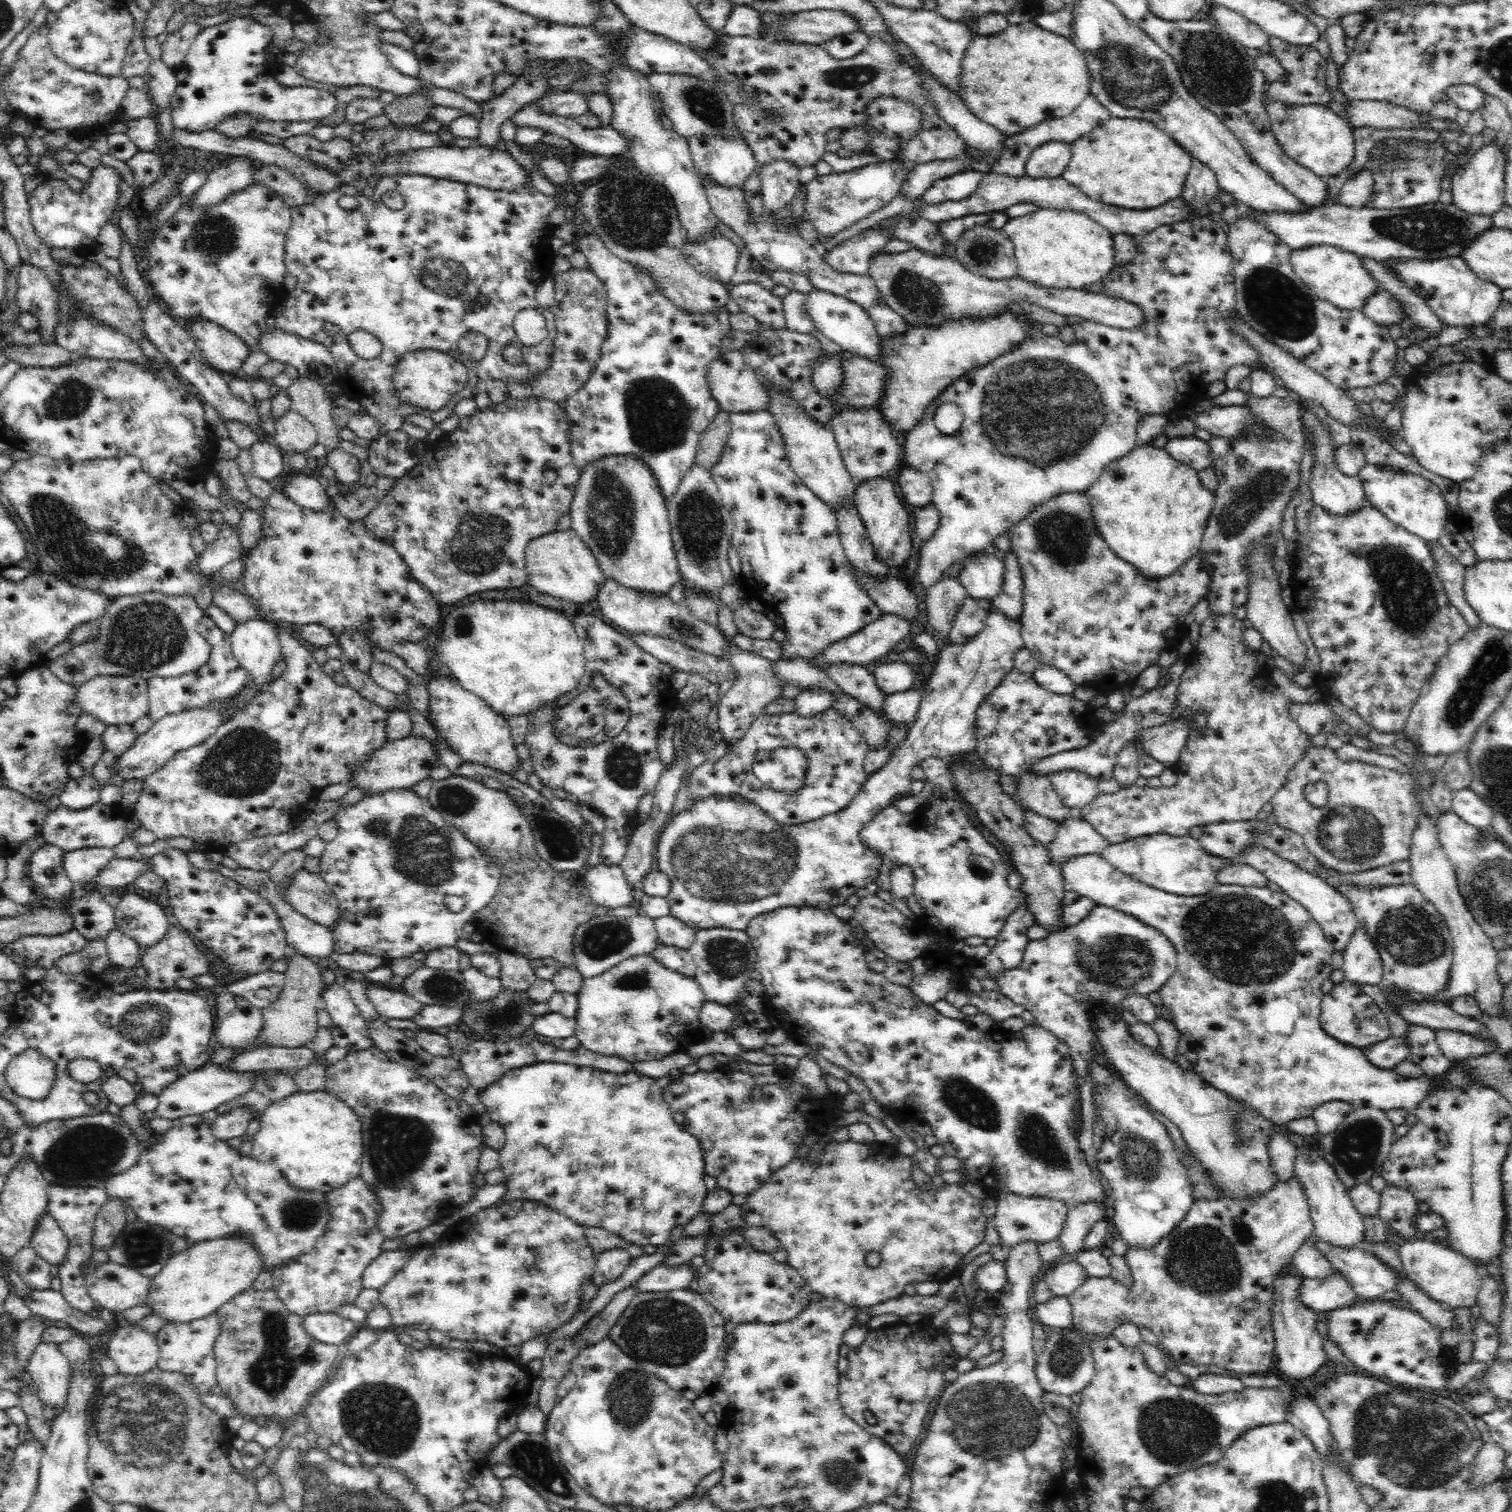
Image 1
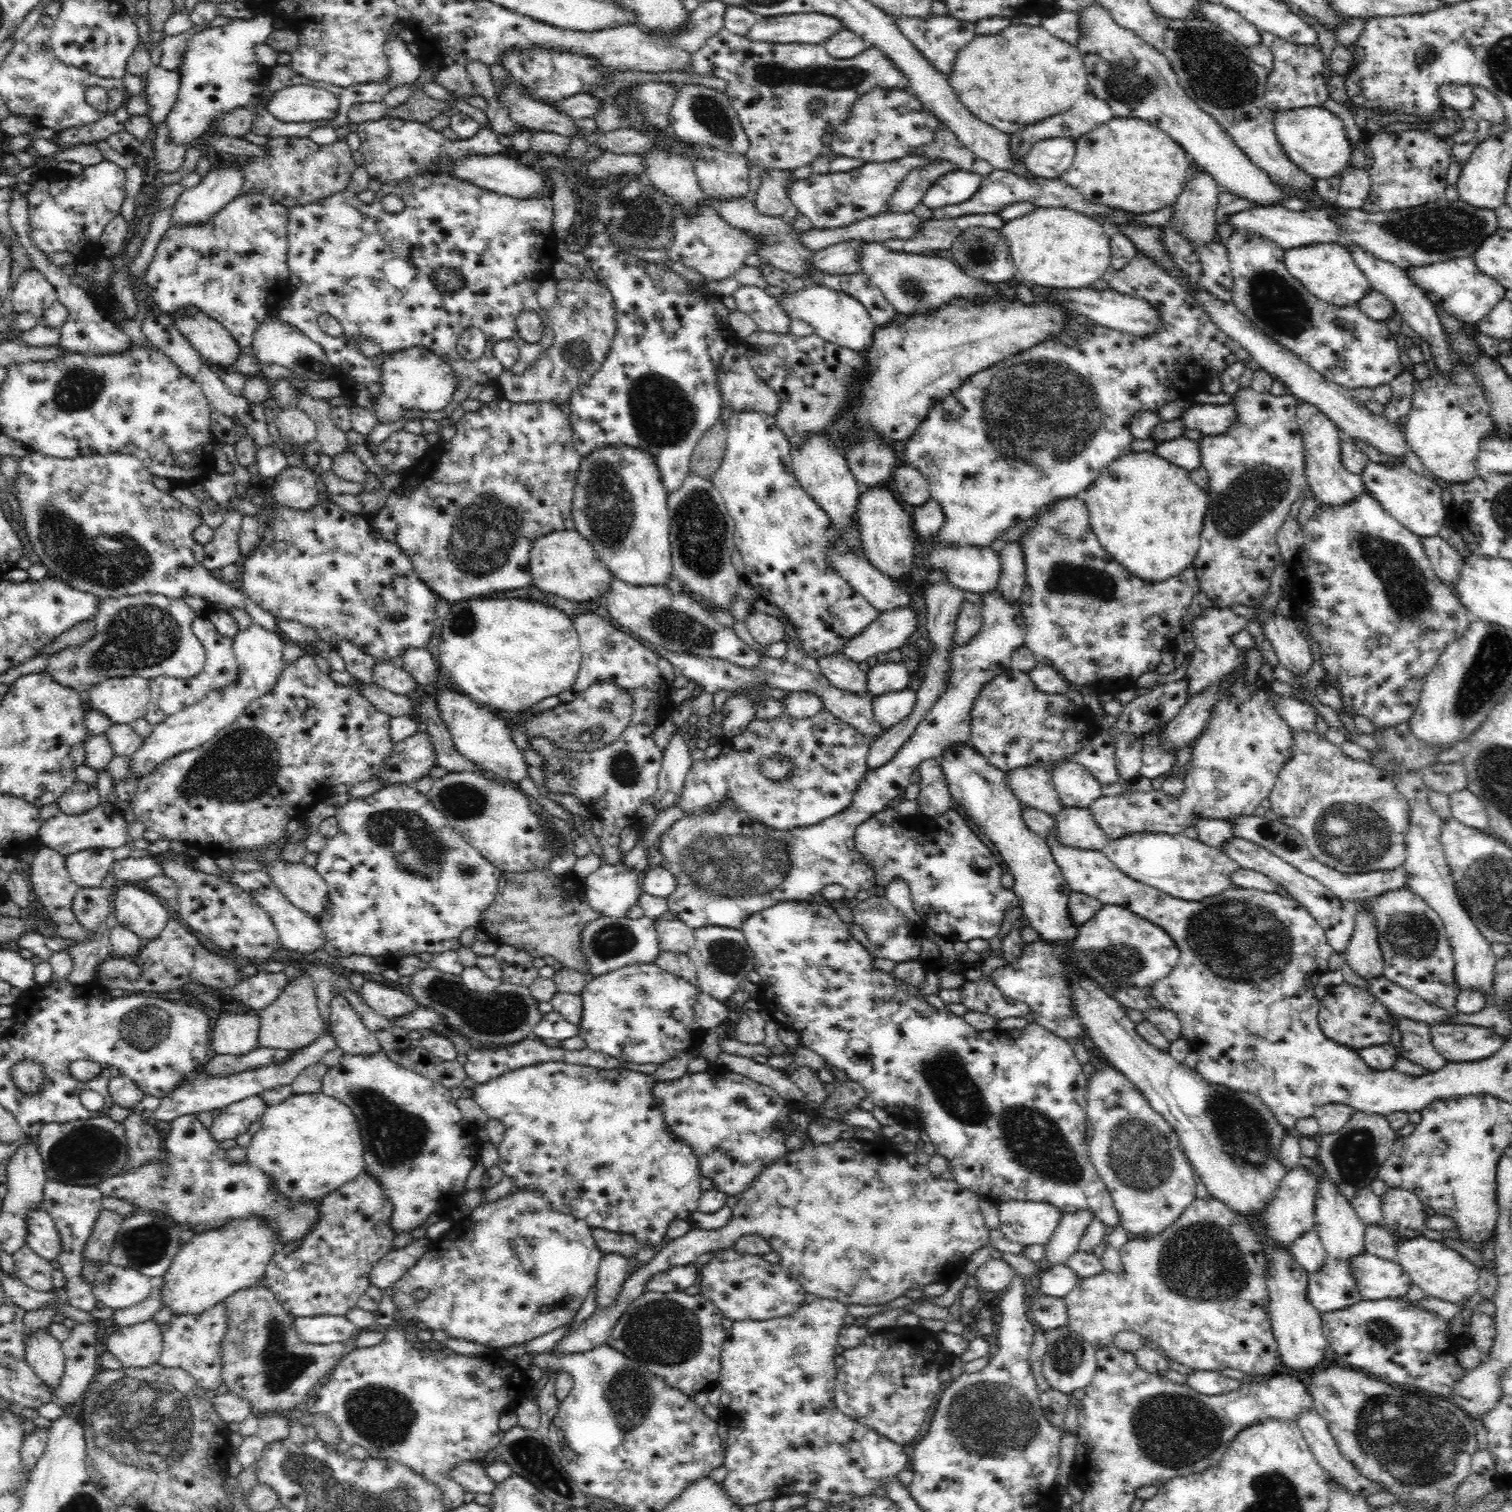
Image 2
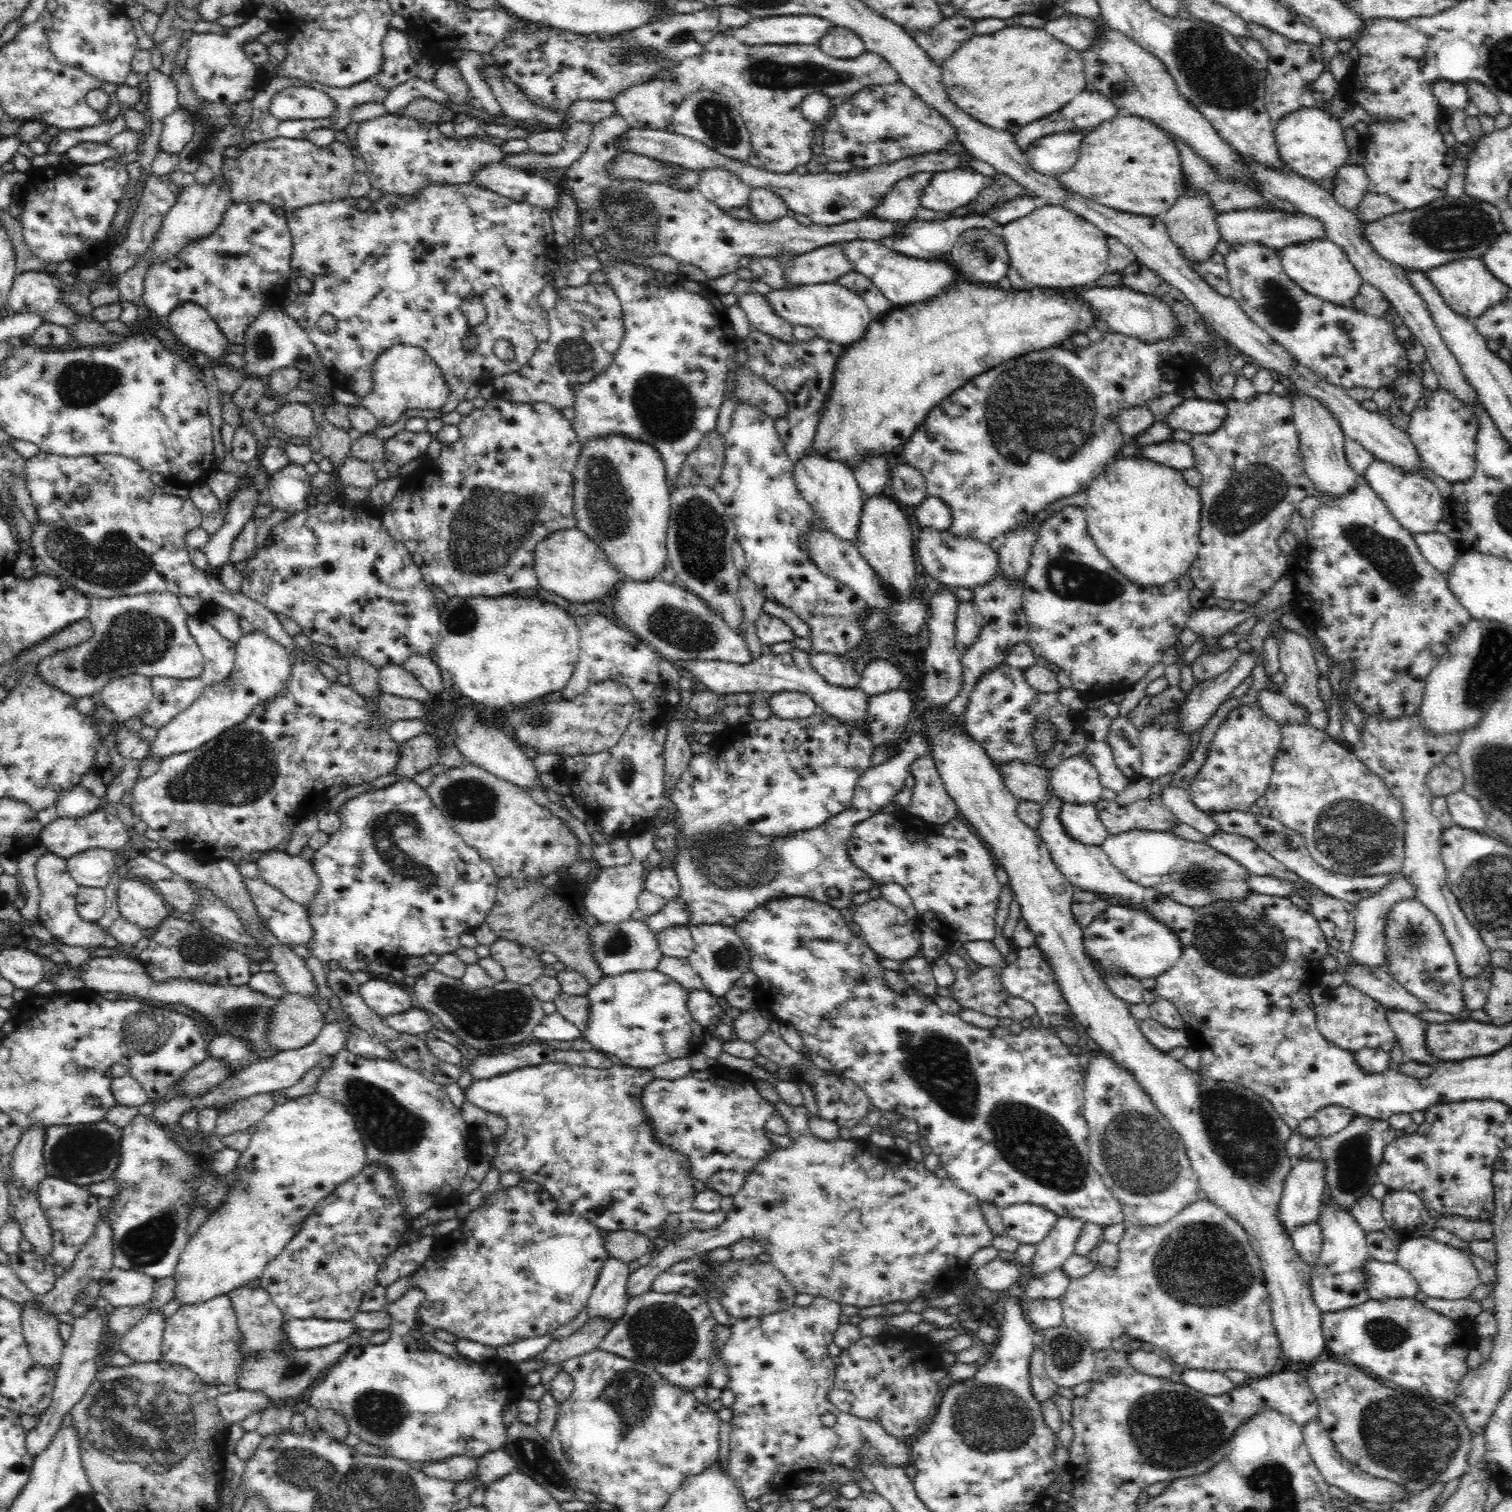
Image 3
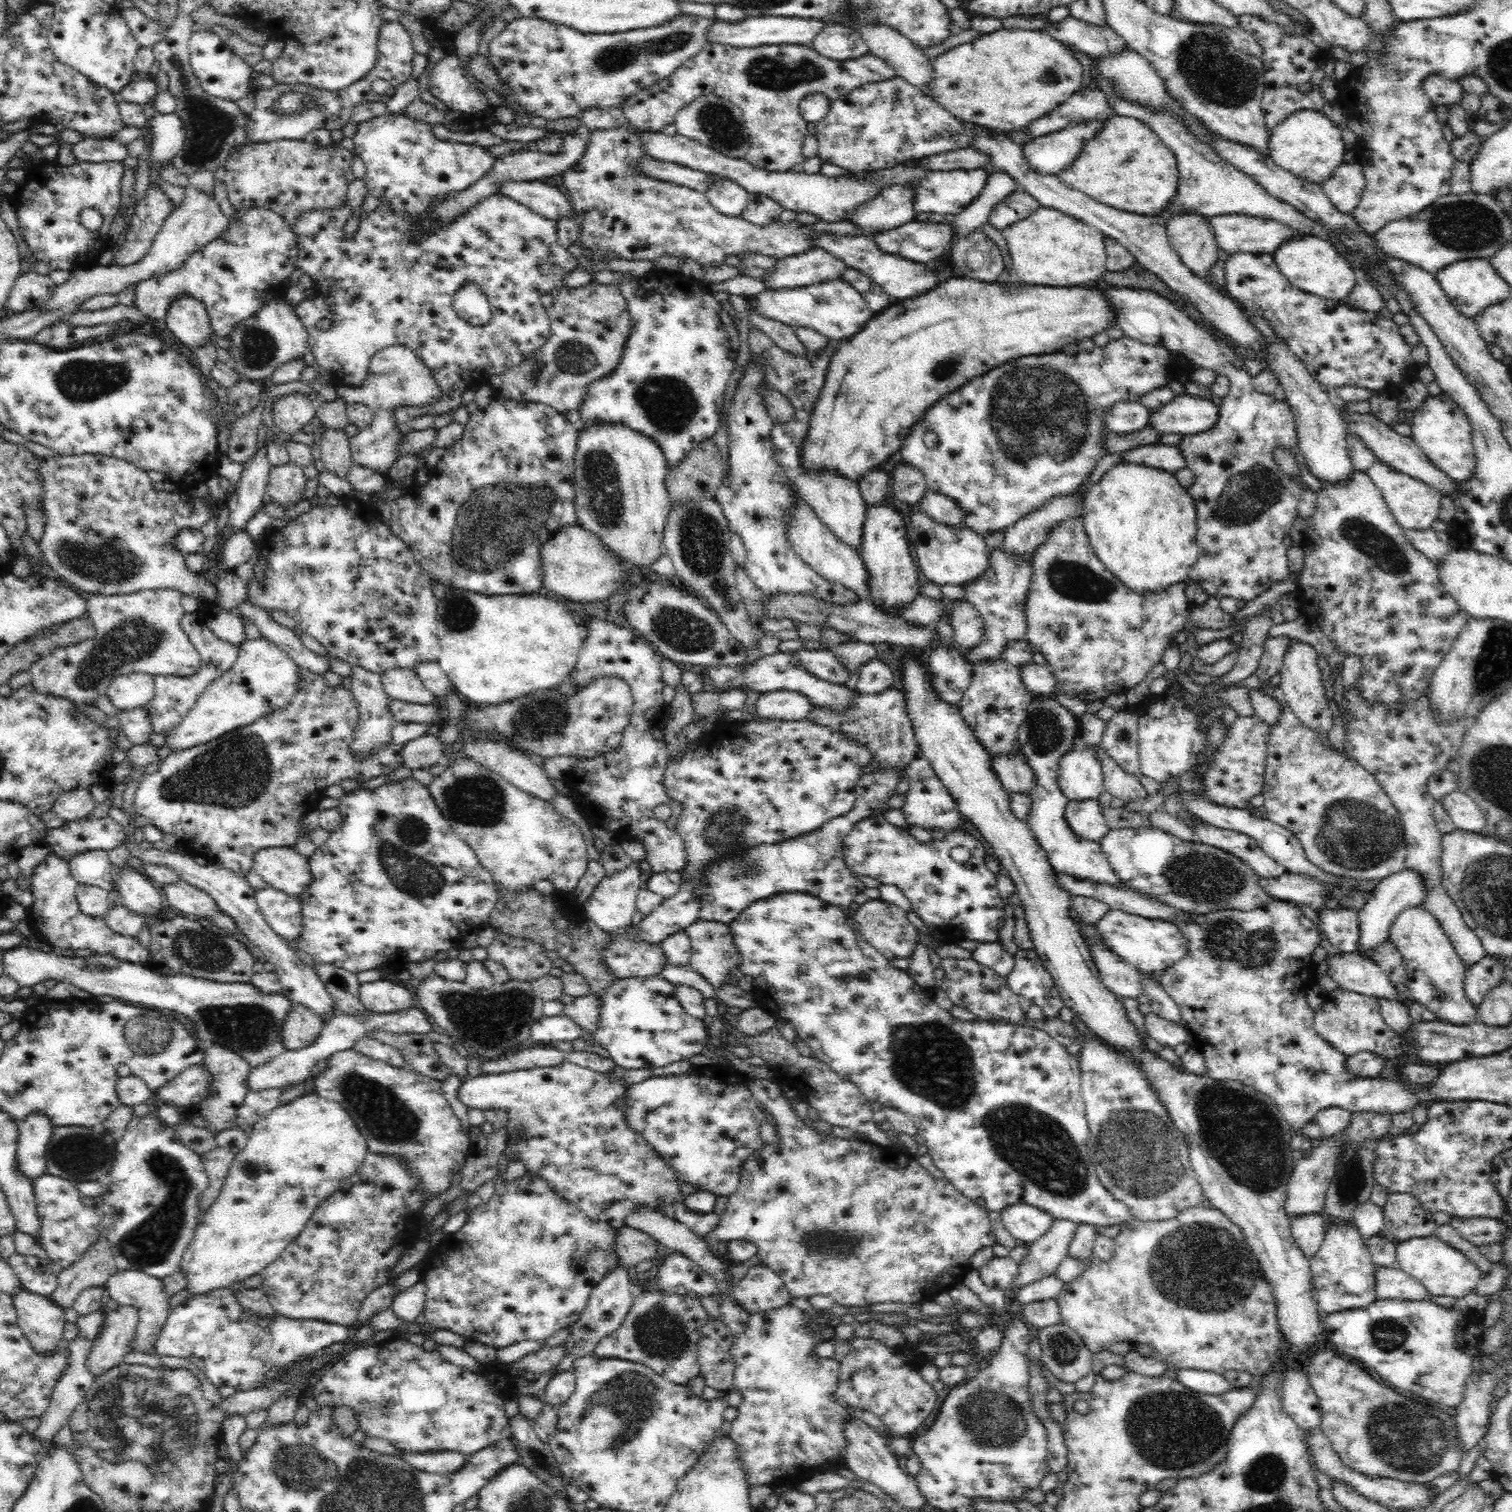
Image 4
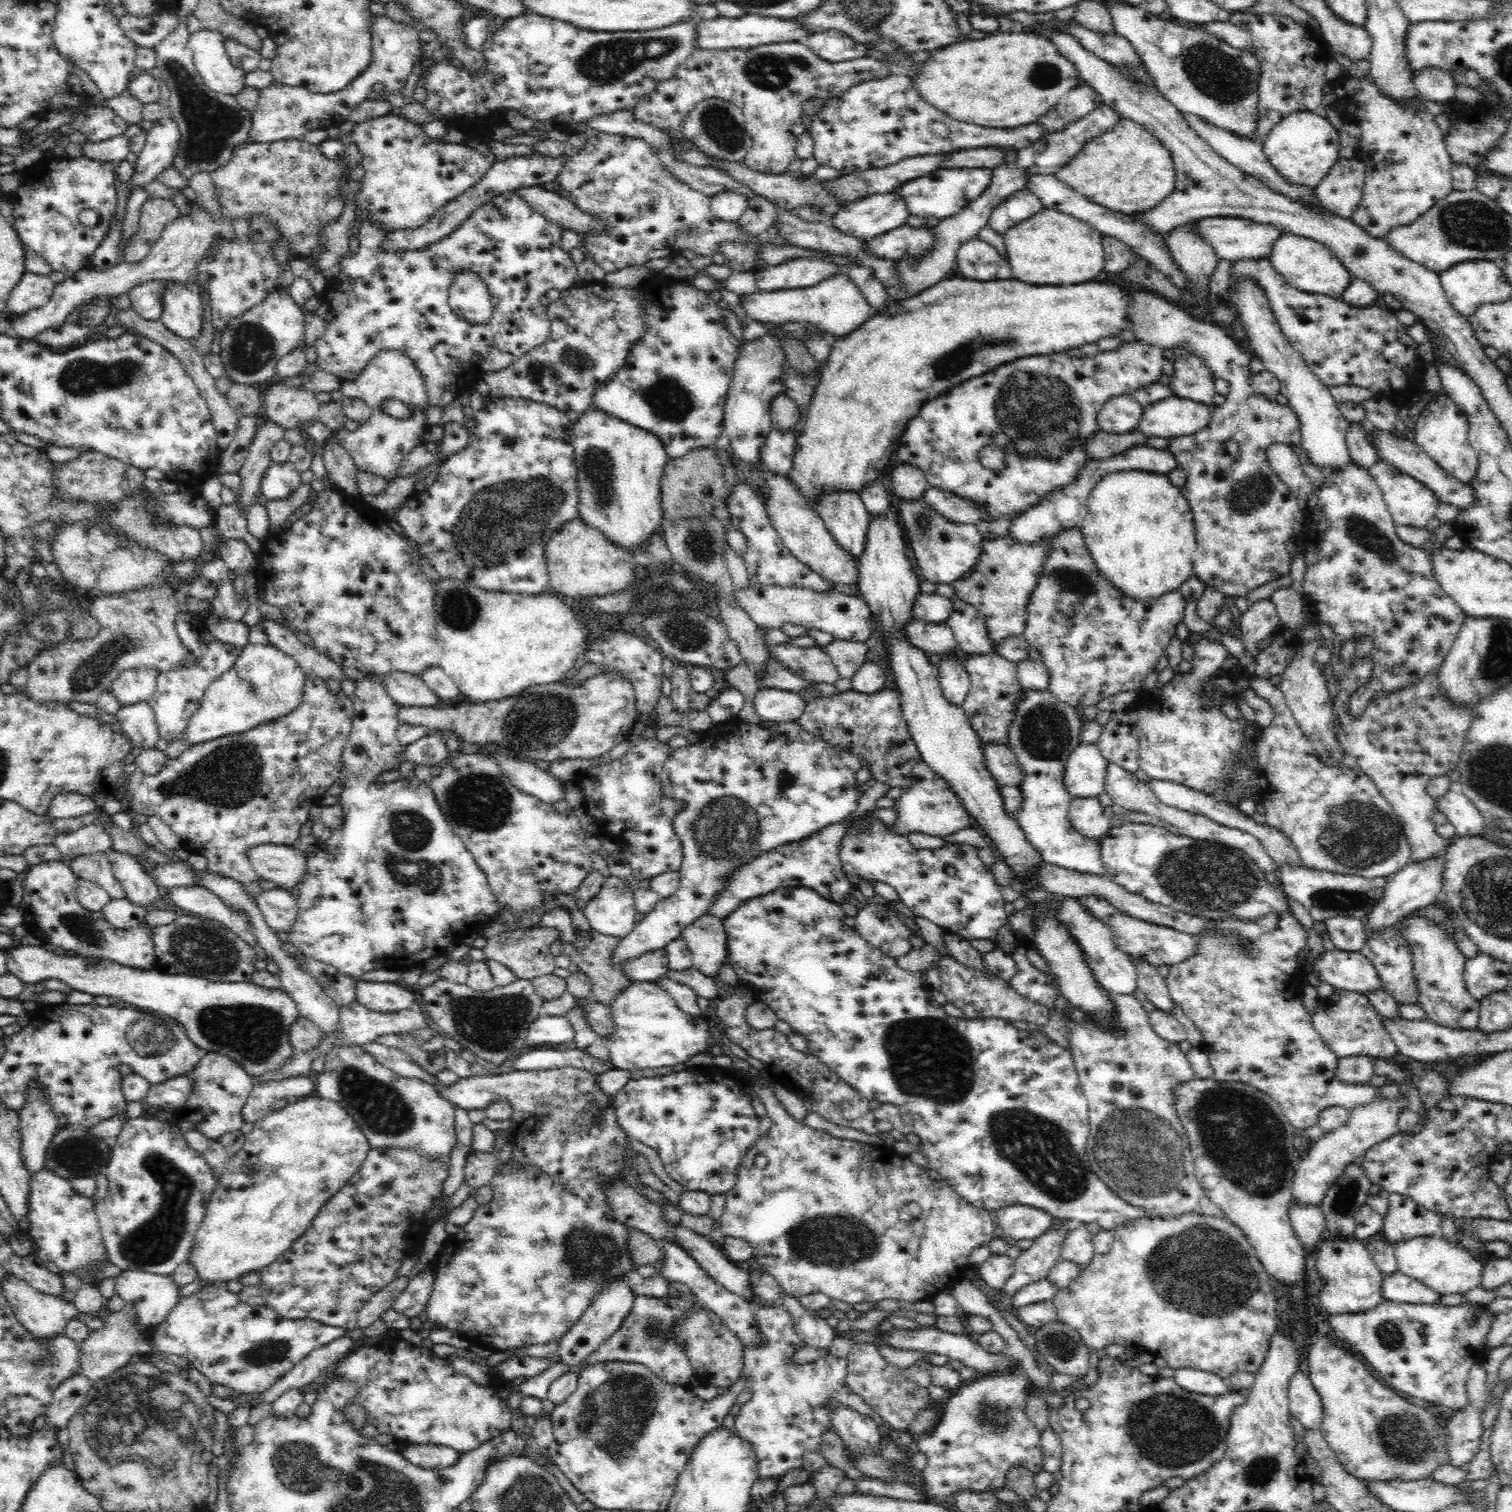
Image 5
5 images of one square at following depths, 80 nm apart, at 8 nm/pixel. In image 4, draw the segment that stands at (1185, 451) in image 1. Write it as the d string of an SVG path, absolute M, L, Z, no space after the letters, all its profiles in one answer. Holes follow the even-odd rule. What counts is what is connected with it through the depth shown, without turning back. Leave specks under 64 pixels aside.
M1160 442L1133 448L1122 453L1120 457L1122 464L1141 464L1169 473L1174 473L1176 470L1186 467L1184 457L1180 455L1178 447L1163 445Z

